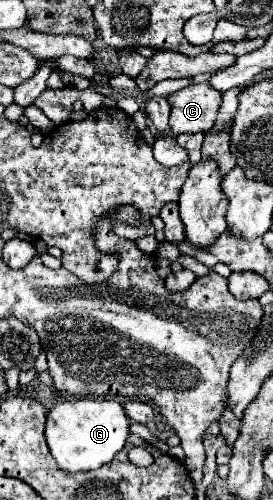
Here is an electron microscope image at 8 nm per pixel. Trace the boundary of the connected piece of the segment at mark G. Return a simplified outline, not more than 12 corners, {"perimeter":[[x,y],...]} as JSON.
{"perimeter":[[75,398],[49,410],[57,466],[109,464],[129,438],[119,402]]}

